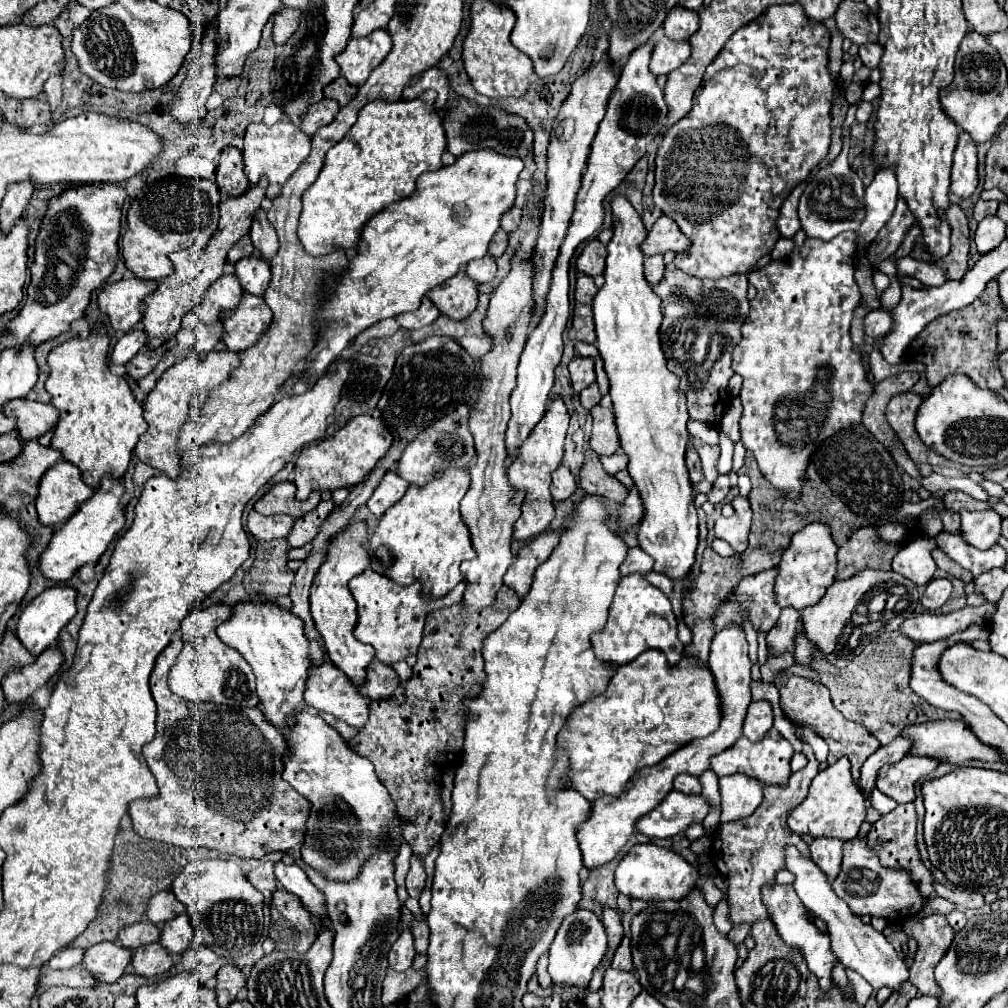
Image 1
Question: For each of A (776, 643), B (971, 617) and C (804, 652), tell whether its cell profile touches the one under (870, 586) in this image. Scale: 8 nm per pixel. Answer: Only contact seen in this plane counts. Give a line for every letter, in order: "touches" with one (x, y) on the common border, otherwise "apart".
A: touches (798, 621)
B: touches (906, 618)
C: touches (808, 640)

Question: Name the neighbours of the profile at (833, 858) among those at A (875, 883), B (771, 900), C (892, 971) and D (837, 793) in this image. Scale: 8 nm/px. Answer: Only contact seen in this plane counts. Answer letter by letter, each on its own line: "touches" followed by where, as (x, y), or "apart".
A: touches (840, 863)
B: apart
C: touches (821, 870)
D: touches (832, 837)

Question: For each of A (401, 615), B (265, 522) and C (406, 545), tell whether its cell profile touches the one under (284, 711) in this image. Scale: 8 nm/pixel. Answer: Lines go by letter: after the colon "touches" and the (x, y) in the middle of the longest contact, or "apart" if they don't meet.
A: apart
B: apart
C: apart

